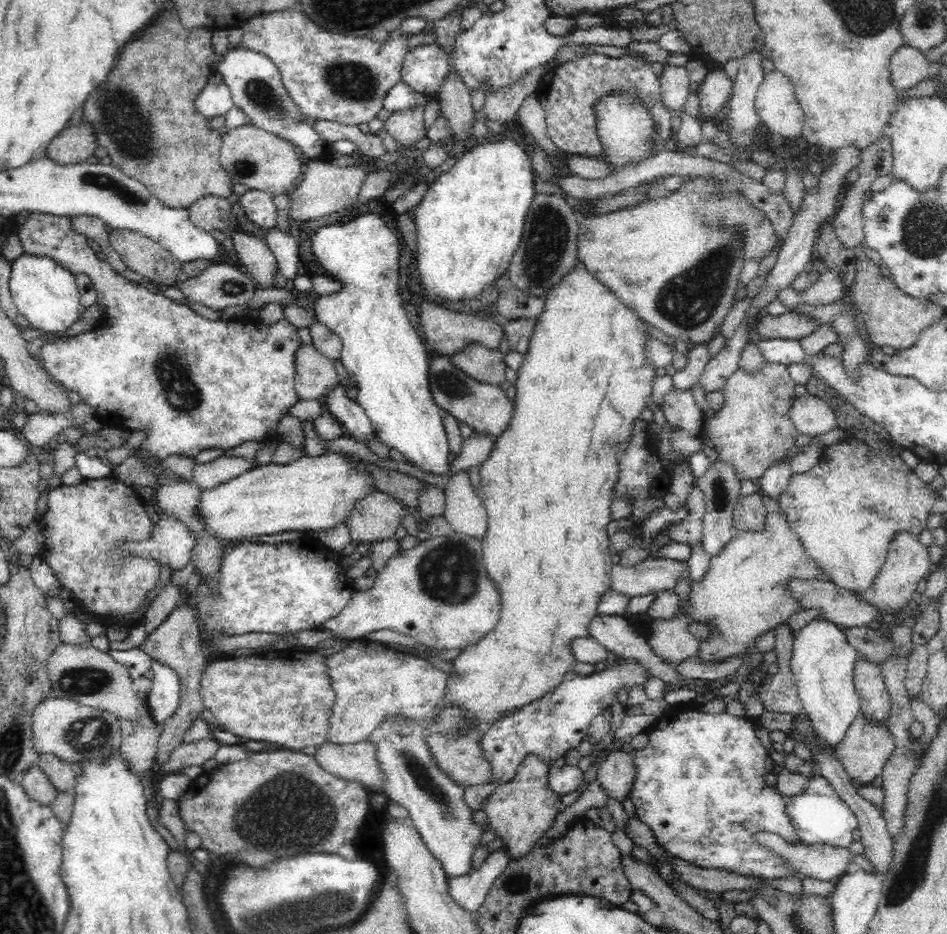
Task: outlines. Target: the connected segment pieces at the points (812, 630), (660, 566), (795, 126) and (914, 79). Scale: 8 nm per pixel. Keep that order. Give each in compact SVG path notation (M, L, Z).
M830 621L811 622L810 625L797 632L793 641L791 667L803 712L813 724L816 734L822 737L828 746L835 749L844 740L845 732L861 710L860 697L853 681L854 666L859 654L853 646L850 646L846 635Z
M648 558L628 568L613 565L610 588L631 599L634 596L673 589L674 582L682 576L689 579L688 563Z
M777 69L765 74L756 93L754 108L768 135L779 135L784 140L802 136L804 111L795 97L793 83Z
M905 44L898 48L889 63L894 88L898 92L914 88L919 82L929 78L931 65L926 54L914 46Z

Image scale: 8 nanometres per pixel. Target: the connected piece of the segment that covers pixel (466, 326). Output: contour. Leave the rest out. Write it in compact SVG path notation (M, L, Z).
M426 299L420 300L417 306L420 315L420 328L424 342L430 344L438 354L448 357L455 355L466 345L478 343L490 351L498 351L501 340L504 339L503 325L497 318L471 313L457 313L445 307L430 305Z

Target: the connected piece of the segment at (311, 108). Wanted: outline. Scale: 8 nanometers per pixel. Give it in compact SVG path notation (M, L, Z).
M299 7L282 11L258 14L242 23L243 37L240 47L262 54L276 65L286 96L300 111L300 118L332 121L342 125L358 126L372 121L383 108L384 99L389 90L401 81L401 68L406 54L410 50L410 35L403 30L388 31L384 43L374 42L370 36L334 34L312 22Z

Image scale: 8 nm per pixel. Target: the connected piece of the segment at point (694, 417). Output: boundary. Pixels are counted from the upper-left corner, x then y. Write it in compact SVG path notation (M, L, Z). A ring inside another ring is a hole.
M672 390L664 398L663 412L670 431L688 432L693 437L701 435L708 417L708 414L698 407L691 390Z

